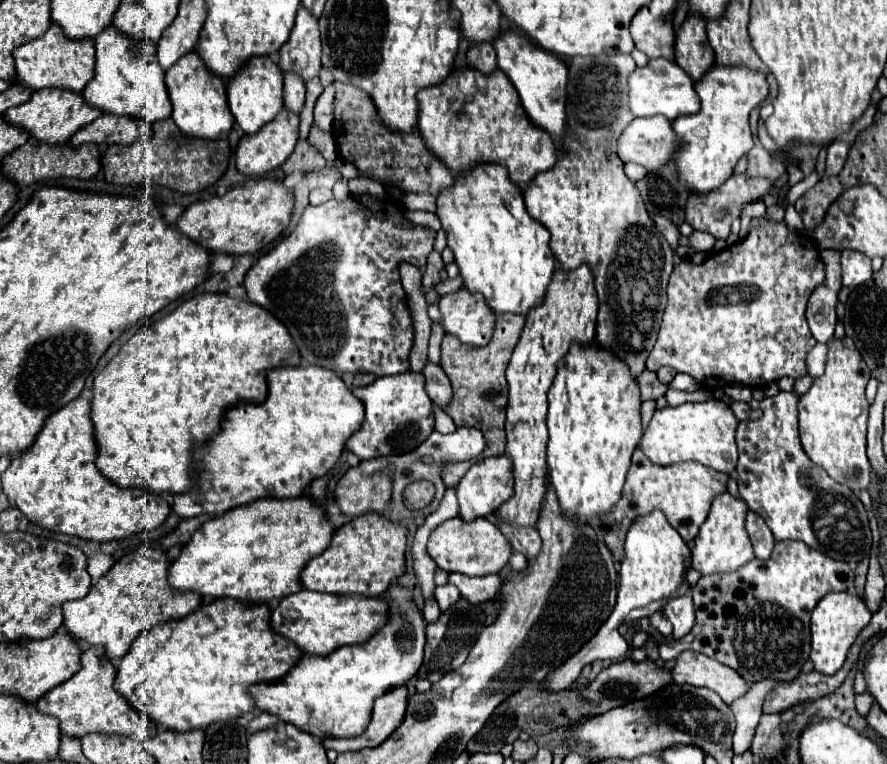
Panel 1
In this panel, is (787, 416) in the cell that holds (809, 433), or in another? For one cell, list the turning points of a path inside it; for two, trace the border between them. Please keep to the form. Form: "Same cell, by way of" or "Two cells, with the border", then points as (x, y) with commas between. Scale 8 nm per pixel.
Two cells, with the border (801, 396), (798, 409), (799, 438), (806, 455), (813, 464), (824, 469), (834, 481), (849, 487), (857, 495)

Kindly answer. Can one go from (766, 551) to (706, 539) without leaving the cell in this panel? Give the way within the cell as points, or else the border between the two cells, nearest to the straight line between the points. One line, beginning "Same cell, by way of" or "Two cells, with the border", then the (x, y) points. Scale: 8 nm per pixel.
Two cells, with the border (752, 544), (755, 553), (755, 558)

